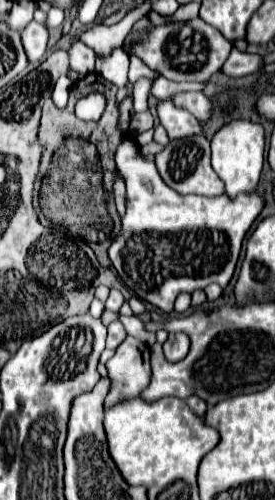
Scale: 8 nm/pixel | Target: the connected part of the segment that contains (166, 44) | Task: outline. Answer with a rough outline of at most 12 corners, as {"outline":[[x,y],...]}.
{"outline":[[199,16],[165,22],[131,54],[173,82],[207,82],[233,44]]}

